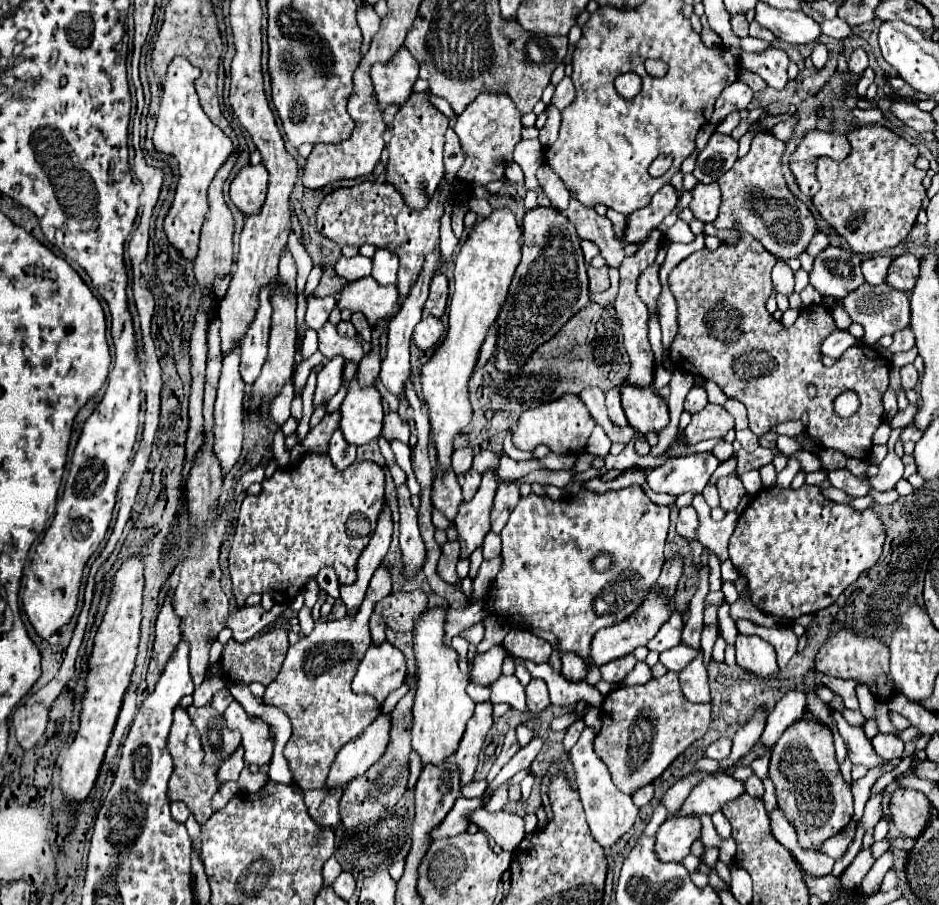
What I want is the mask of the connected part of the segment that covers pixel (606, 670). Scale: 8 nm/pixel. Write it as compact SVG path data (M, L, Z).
M632 654L630 656L624 656L622 660L612 660L610 664L604 664L600 668L602 680L612 682L612 684L620 684L626 678L626 674L634 668L634 664L636 664L636 658Z

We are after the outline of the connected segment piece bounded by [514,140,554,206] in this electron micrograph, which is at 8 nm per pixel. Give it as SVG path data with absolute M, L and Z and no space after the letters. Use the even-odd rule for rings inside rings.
M522 140L516 150L514 150L514 162L524 170L524 176L526 176L526 189L533 190L538 196L539 206L554 206L549 198L546 196L542 188L540 187L538 180L536 180L536 170L542 166L544 158L542 158L542 144L538 140Z

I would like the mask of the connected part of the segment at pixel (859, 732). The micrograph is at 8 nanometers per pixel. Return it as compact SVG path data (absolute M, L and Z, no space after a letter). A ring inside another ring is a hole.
M834 716L836 720L836 726L838 726L838 732L840 736L844 738L846 746L850 748L850 762L852 764L862 764L866 768L872 768L872 766L878 766L882 764L882 760L878 760L870 740L864 736L864 730L858 728L858 726L850 726L842 716Z

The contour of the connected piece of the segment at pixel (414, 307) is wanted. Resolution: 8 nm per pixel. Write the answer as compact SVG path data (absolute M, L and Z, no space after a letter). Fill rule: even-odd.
M434 250L434 254L426 258L426 268L422 268L424 272L422 272L422 276L418 276L418 284L414 284L414 288L410 290L410 298L406 300L406 306L402 306L402 310L390 320L390 326L388 326L388 344L386 344L388 350L386 350L386 358L382 362L380 380L386 386L386 390L392 392L398 400L406 400L406 382L412 376L412 368L410 368L410 340L412 340L412 330L414 330L414 326L422 318L422 308L424 308L424 302L428 298L428 284L430 284L430 278L434 276L438 260L440 260L440 250Z

